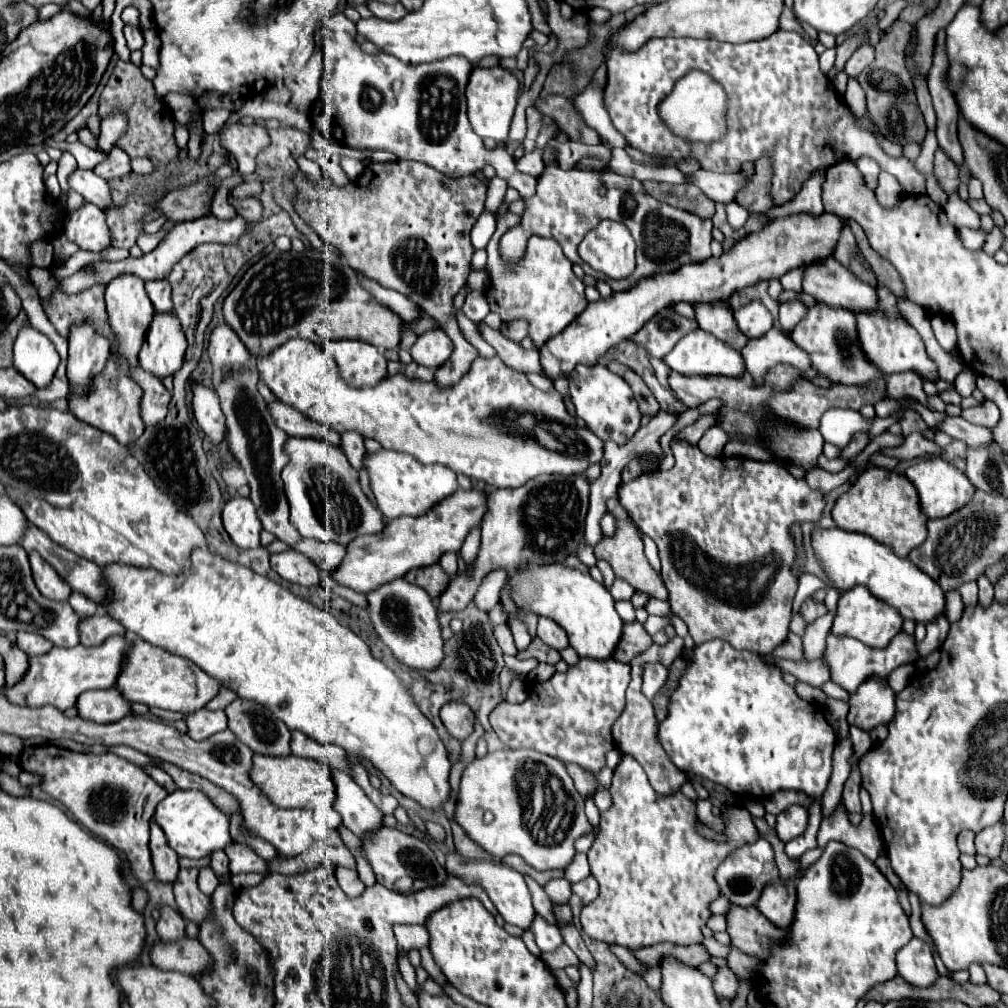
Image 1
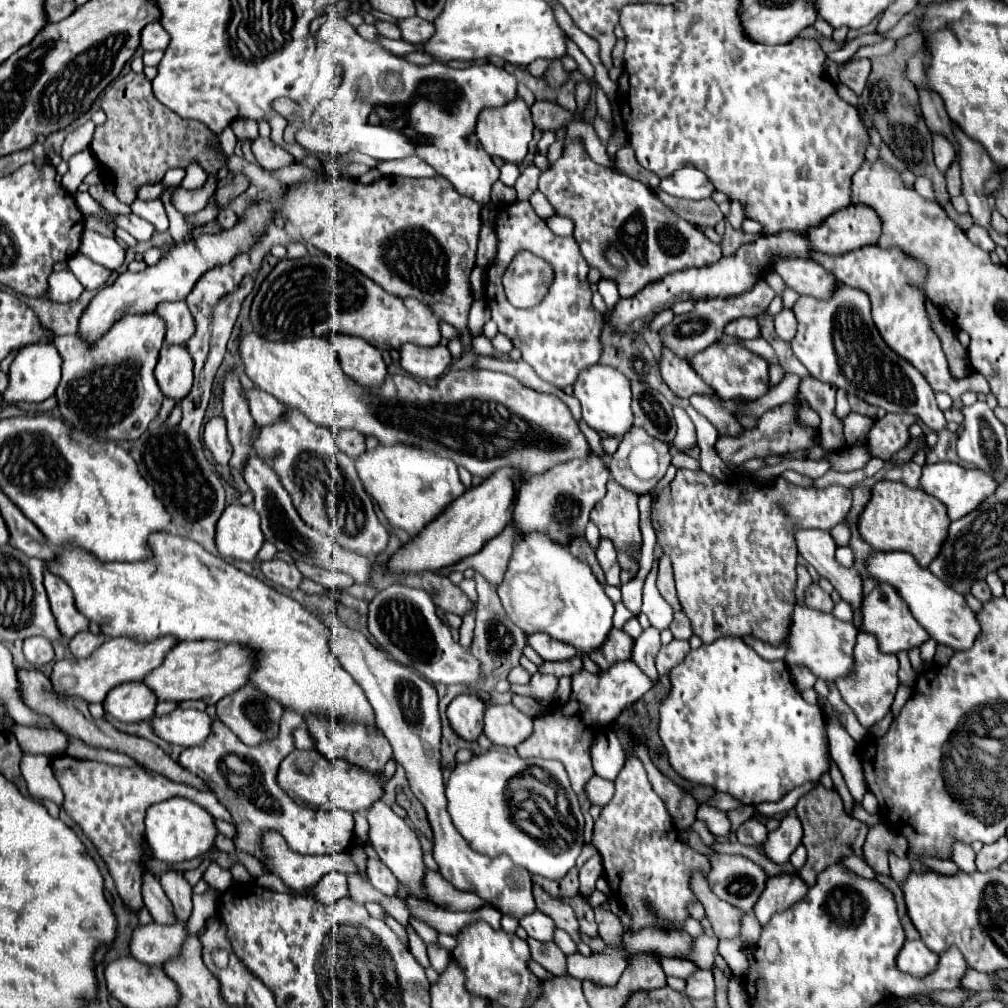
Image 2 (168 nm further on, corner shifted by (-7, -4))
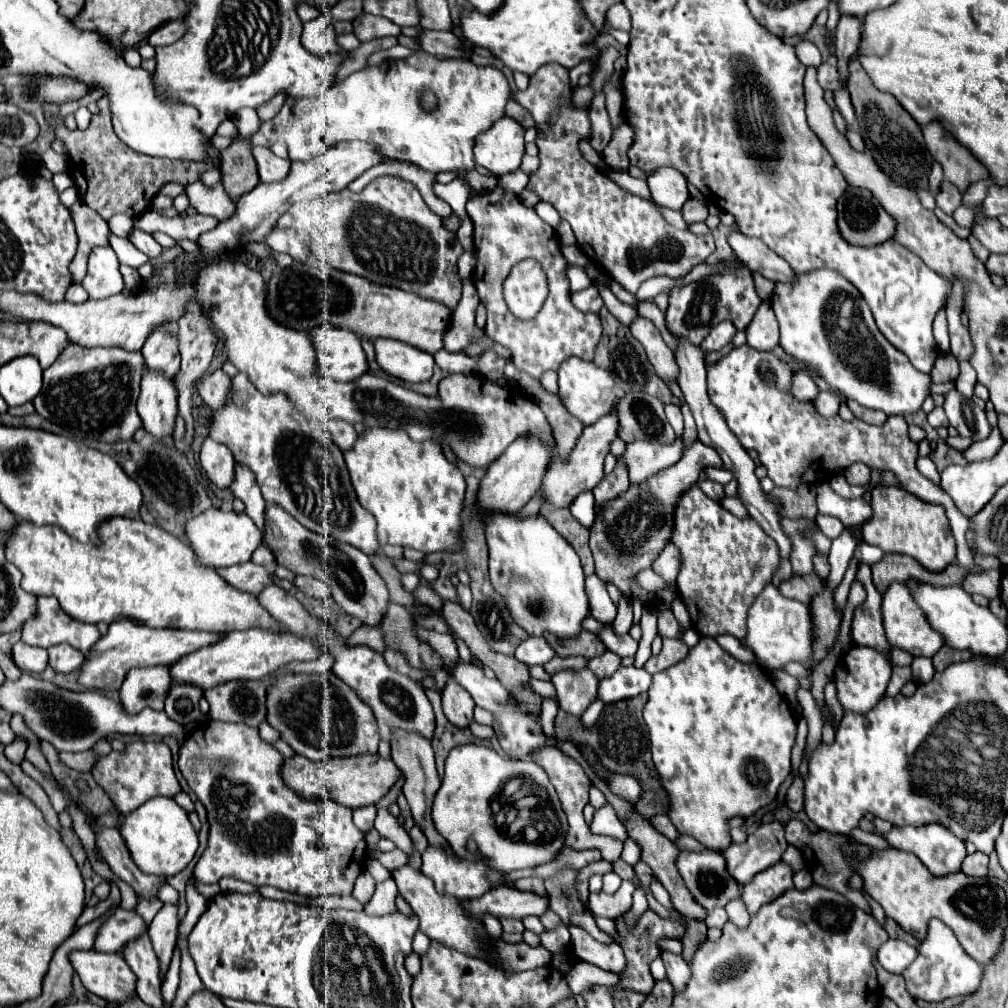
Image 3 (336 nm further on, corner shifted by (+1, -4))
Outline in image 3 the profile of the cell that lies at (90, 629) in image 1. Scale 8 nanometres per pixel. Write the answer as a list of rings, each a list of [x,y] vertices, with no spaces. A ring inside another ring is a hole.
[[[58,644],[48,648],[48,656],[50,656],[50,666],[54,668],[54,672],[60,672],[60,674],[74,672],[84,662],[84,656],[68,644]]]

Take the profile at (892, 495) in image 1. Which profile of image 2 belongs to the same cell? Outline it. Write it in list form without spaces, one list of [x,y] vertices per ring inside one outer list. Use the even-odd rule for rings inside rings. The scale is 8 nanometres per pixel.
[[[878,480],[872,488],[872,496],[864,506],[858,518],[860,536],[876,550],[902,550],[910,552],[920,566],[928,566],[932,558],[938,554],[946,530],[948,530],[948,516],[944,504],[934,496],[928,496],[922,488],[910,488],[902,482],[892,480]]]

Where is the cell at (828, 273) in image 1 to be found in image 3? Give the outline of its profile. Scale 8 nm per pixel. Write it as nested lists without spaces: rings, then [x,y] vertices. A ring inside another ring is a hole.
[[[732,232],[728,236],[728,244],[734,250],[734,256],[752,272],[760,272],[774,282],[792,282],[794,270],[790,264],[772,252],[762,240],[748,238],[742,232]]]

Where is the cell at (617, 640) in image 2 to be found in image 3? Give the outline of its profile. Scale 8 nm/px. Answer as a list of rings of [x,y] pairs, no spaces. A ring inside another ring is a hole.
[[[580,632],[580,636],[574,636],[572,640],[560,640],[558,636],[544,636],[546,642],[554,648],[558,656],[584,656],[584,658],[594,658],[606,652],[604,644],[598,640],[596,634],[592,632]]]

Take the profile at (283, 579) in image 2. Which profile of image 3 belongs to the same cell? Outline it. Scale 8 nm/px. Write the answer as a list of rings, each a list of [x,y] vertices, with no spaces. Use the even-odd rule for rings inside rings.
[[[244,562],[244,564],[236,564],[236,566],[228,566],[228,568],[220,568],[218,570],[220,578],[226,580],[230,586],[242,590],[242,592],[250,592],[256,594],[260,592],[266,584],[272,584],[270,580],[270,572],[264,566],[256,566],[252,562]]]

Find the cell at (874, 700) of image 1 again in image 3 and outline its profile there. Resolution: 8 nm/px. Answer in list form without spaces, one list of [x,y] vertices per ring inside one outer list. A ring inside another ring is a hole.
[[[866,646],[850,648],[834,670],[838,700],[842,702],[844,710],[858,712],[858,714],[866,714],[868,710],[872,710],[878,704],[878,700],[884,696],[886,686],[890,682],[890,674],[892,674],[892,666],[880,652],[866,648]]]

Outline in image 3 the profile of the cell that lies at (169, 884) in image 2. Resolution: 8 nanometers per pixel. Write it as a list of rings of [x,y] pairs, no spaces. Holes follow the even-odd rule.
[[[164,904],[164,908],[156,914],[152,924],[148,926],[148,936],[152,940],[156,958],[160,960],[160,980],[164,982],[172,952],[176,946],[176,930],[178,930],[178,914],[174,904]]]

